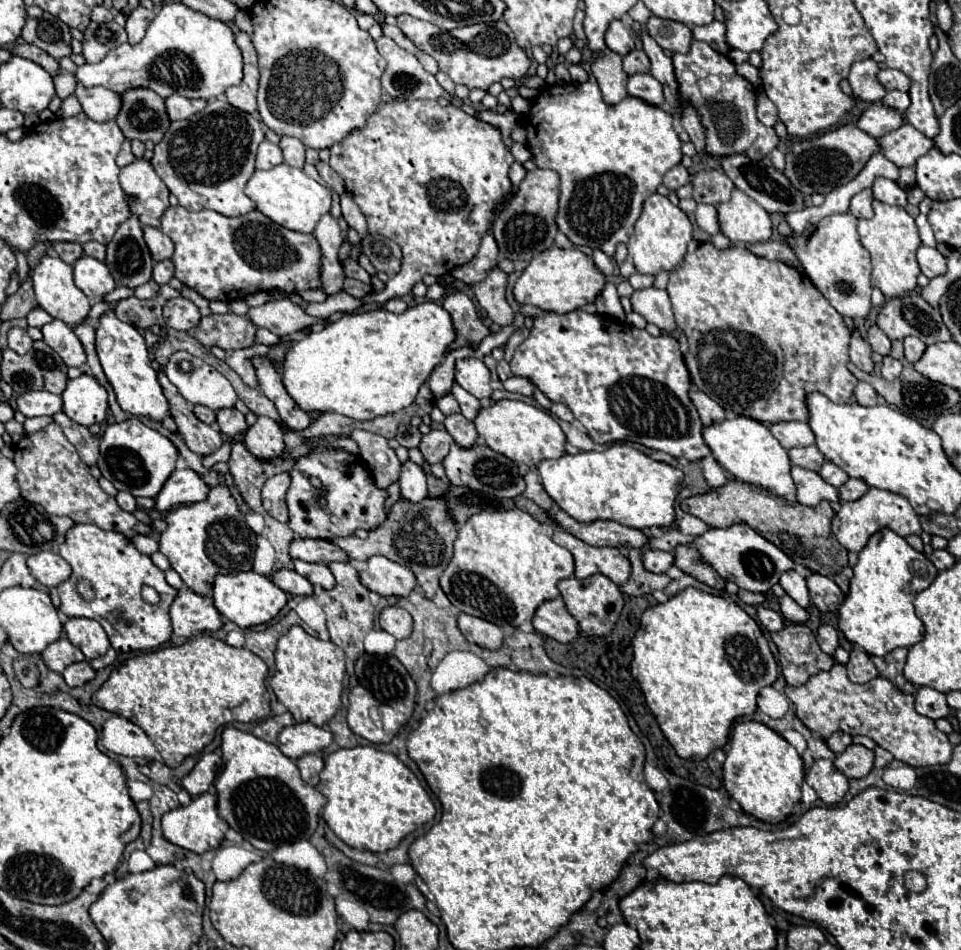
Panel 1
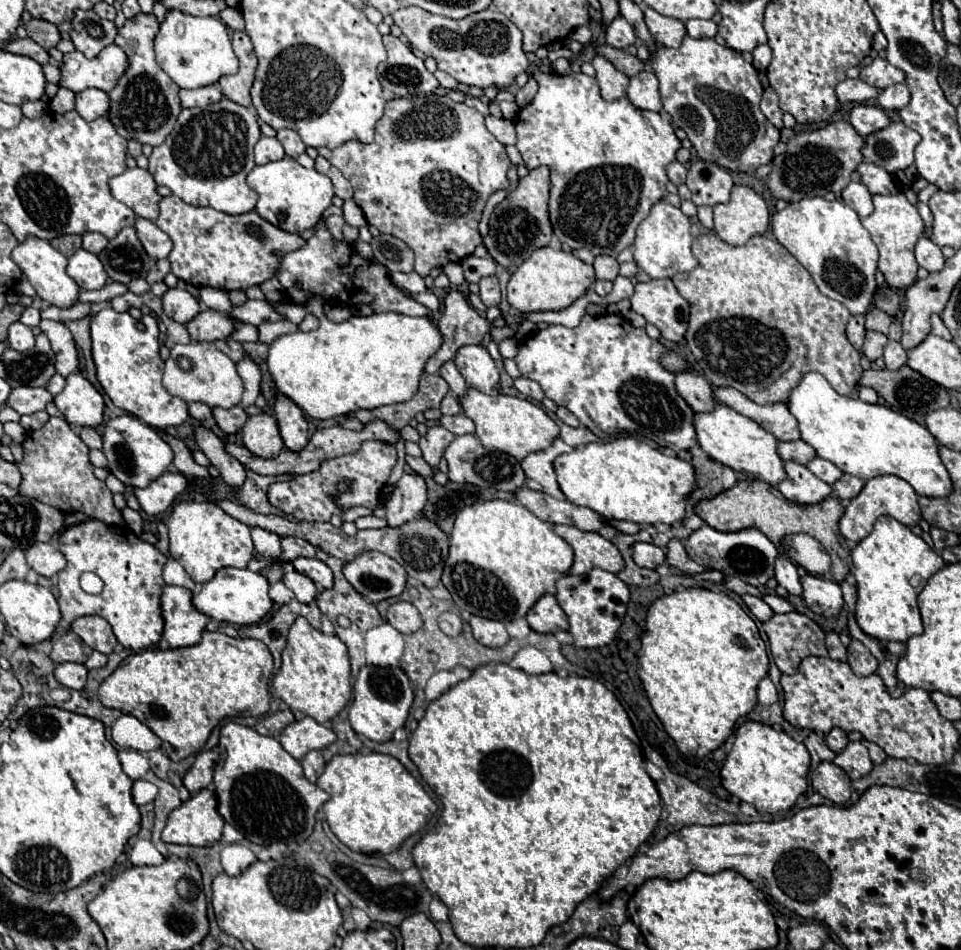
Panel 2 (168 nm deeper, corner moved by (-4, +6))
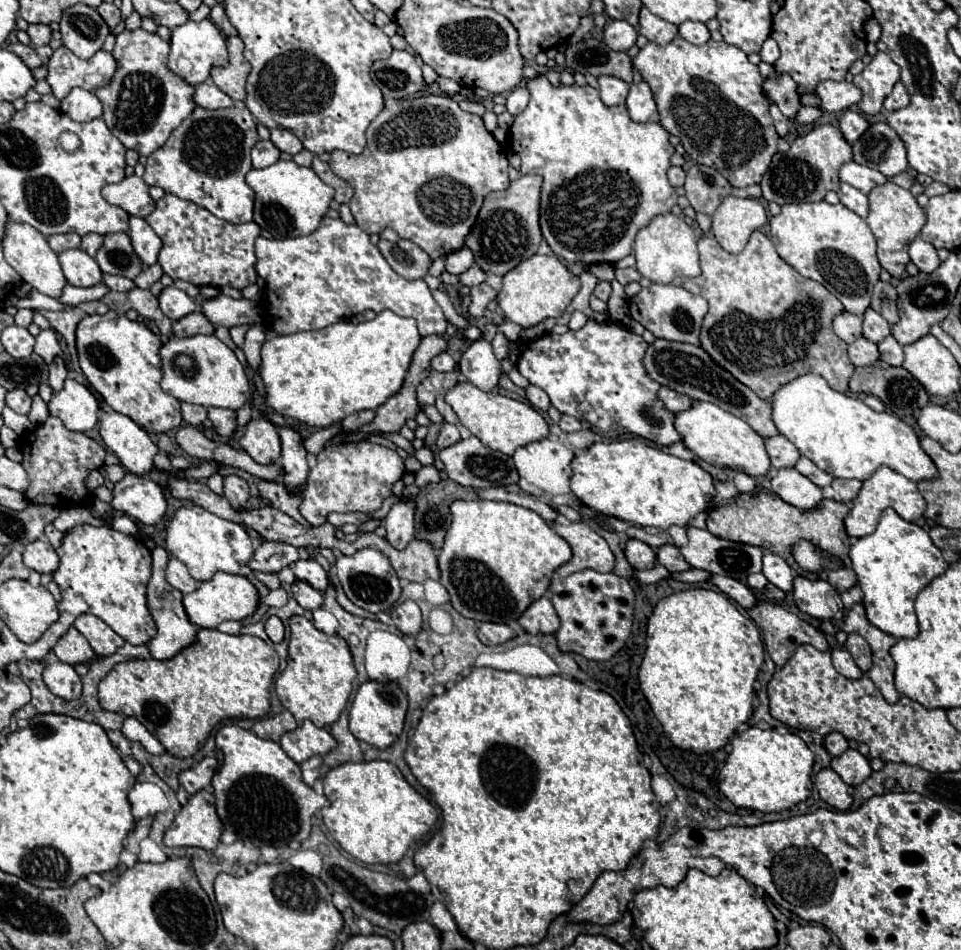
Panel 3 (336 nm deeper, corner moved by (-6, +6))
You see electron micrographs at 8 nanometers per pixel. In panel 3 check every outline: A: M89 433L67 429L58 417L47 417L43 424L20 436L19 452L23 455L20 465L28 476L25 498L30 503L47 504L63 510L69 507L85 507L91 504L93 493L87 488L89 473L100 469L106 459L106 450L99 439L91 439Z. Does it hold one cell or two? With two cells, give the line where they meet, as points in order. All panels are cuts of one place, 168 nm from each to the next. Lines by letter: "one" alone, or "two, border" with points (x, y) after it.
A: one

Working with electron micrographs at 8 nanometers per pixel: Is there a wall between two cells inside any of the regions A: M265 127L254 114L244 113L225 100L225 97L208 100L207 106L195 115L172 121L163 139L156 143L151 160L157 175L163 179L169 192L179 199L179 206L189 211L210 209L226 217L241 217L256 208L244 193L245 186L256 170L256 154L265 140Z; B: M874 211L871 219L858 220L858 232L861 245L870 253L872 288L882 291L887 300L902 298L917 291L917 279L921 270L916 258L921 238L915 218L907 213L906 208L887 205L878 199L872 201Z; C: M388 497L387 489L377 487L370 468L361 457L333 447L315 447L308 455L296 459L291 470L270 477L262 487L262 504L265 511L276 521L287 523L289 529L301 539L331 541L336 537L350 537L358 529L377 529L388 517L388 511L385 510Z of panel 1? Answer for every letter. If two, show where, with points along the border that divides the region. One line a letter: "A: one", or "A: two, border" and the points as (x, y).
A: one
B: one
C: two, border (288, 472), (289, 485), (285, 493), (287, 522)

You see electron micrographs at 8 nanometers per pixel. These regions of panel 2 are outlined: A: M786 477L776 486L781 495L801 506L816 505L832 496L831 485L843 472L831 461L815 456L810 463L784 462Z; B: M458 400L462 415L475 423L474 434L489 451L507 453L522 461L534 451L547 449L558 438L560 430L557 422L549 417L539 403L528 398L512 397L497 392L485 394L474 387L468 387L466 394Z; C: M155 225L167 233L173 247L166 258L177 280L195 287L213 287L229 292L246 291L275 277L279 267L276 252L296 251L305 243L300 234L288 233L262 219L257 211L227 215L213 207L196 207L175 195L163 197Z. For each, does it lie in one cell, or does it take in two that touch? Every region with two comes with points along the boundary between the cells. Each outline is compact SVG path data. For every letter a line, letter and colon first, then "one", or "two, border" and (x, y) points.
A: two, border (804, 466), (817, 477), (829, 486)
B: one
C: one

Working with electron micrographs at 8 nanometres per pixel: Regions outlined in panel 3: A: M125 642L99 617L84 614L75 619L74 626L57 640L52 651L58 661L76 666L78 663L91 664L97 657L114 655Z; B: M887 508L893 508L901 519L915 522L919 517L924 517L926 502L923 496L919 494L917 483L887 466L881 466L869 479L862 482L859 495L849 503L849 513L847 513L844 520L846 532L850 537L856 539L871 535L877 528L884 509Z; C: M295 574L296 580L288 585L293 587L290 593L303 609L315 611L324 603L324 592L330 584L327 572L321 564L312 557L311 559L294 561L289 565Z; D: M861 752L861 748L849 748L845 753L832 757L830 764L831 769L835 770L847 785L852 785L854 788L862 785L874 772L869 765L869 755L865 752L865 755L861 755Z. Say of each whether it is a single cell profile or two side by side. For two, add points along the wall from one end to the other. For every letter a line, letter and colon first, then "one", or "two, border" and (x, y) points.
A: two, border (74, 625), (74, 628), (88, 642), (97, 656)
B: one
C: two, border (296, 579), (304, 580), (323, 592)
D: one

